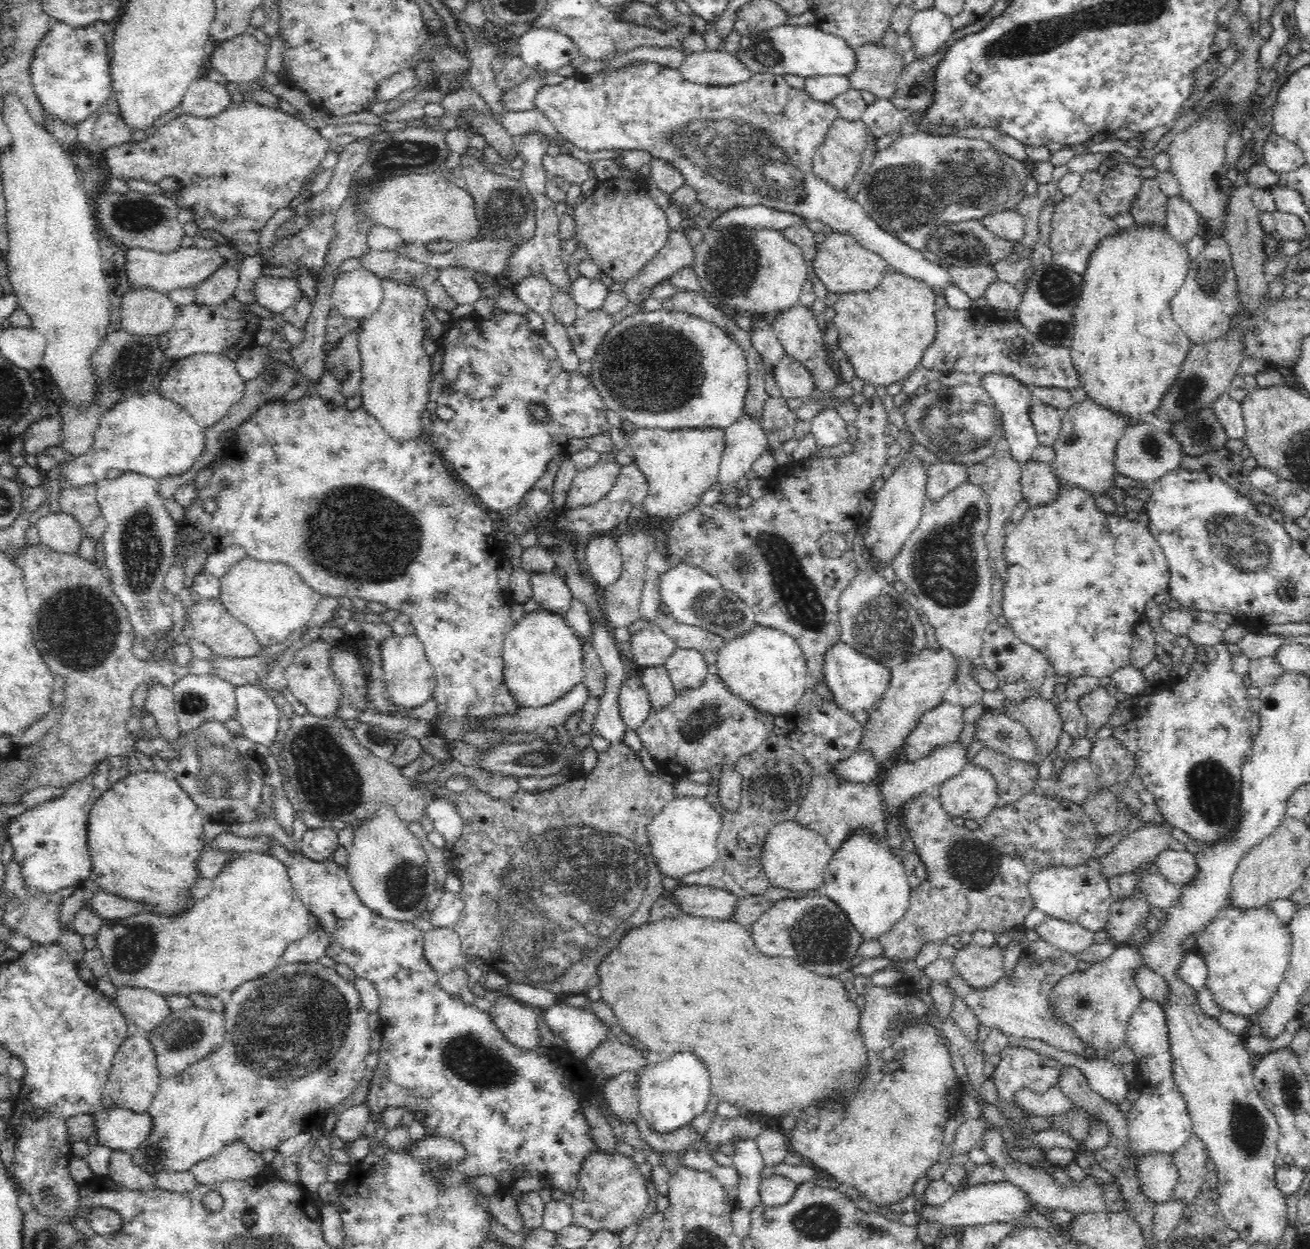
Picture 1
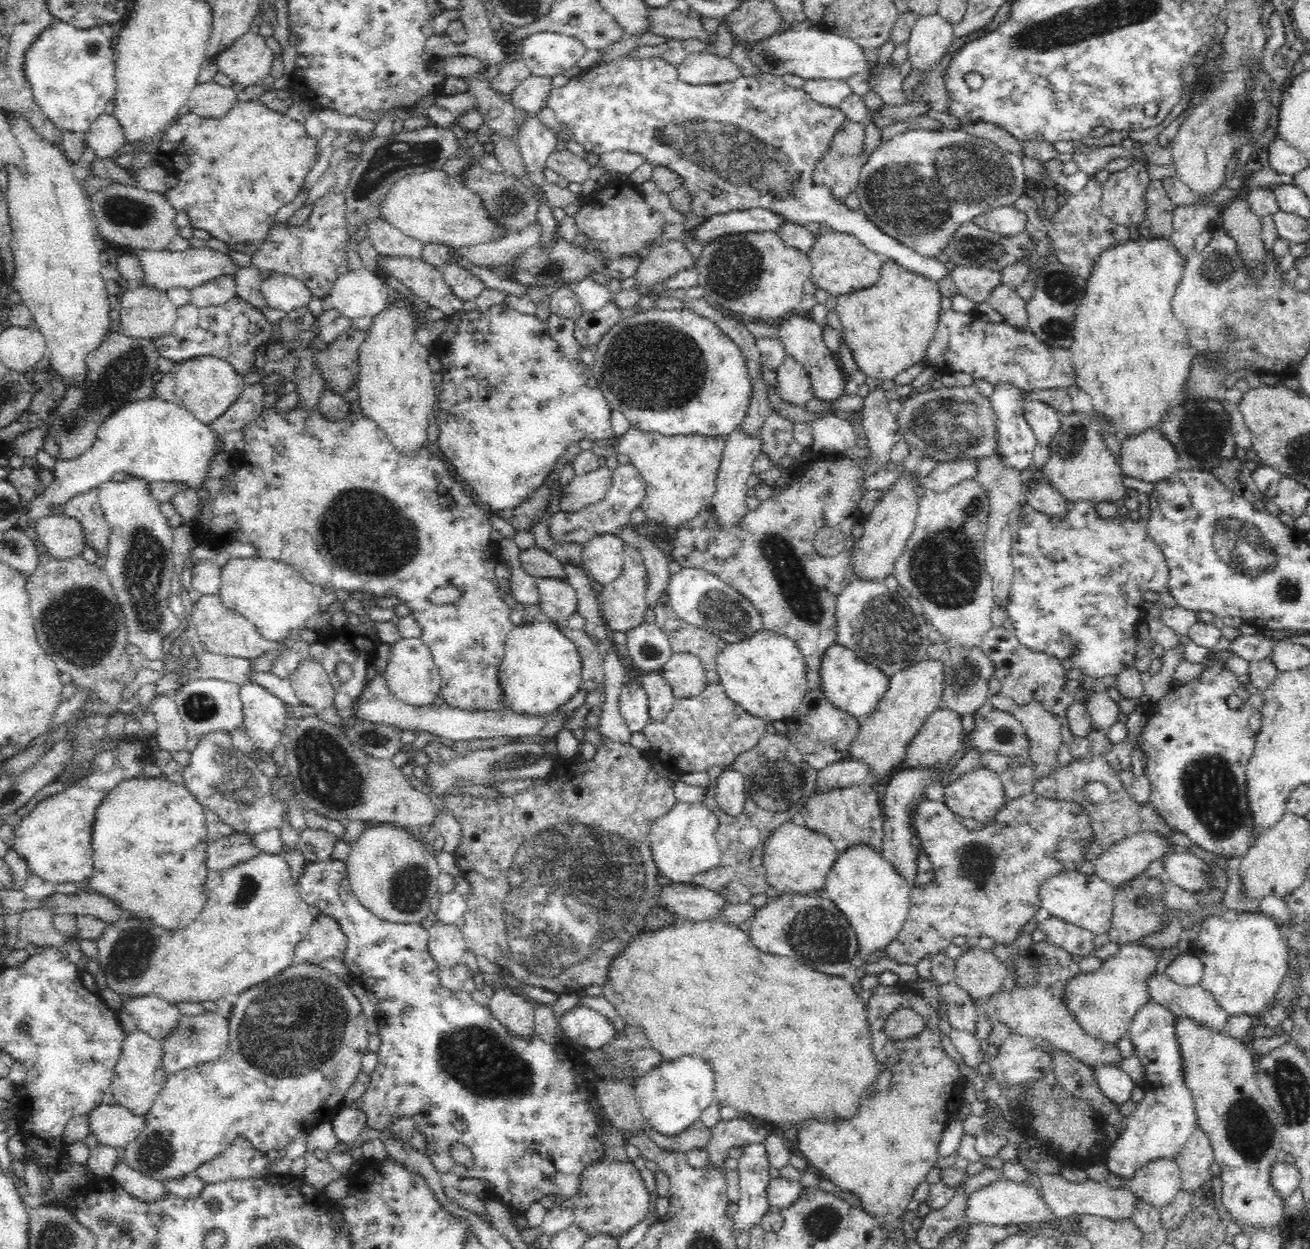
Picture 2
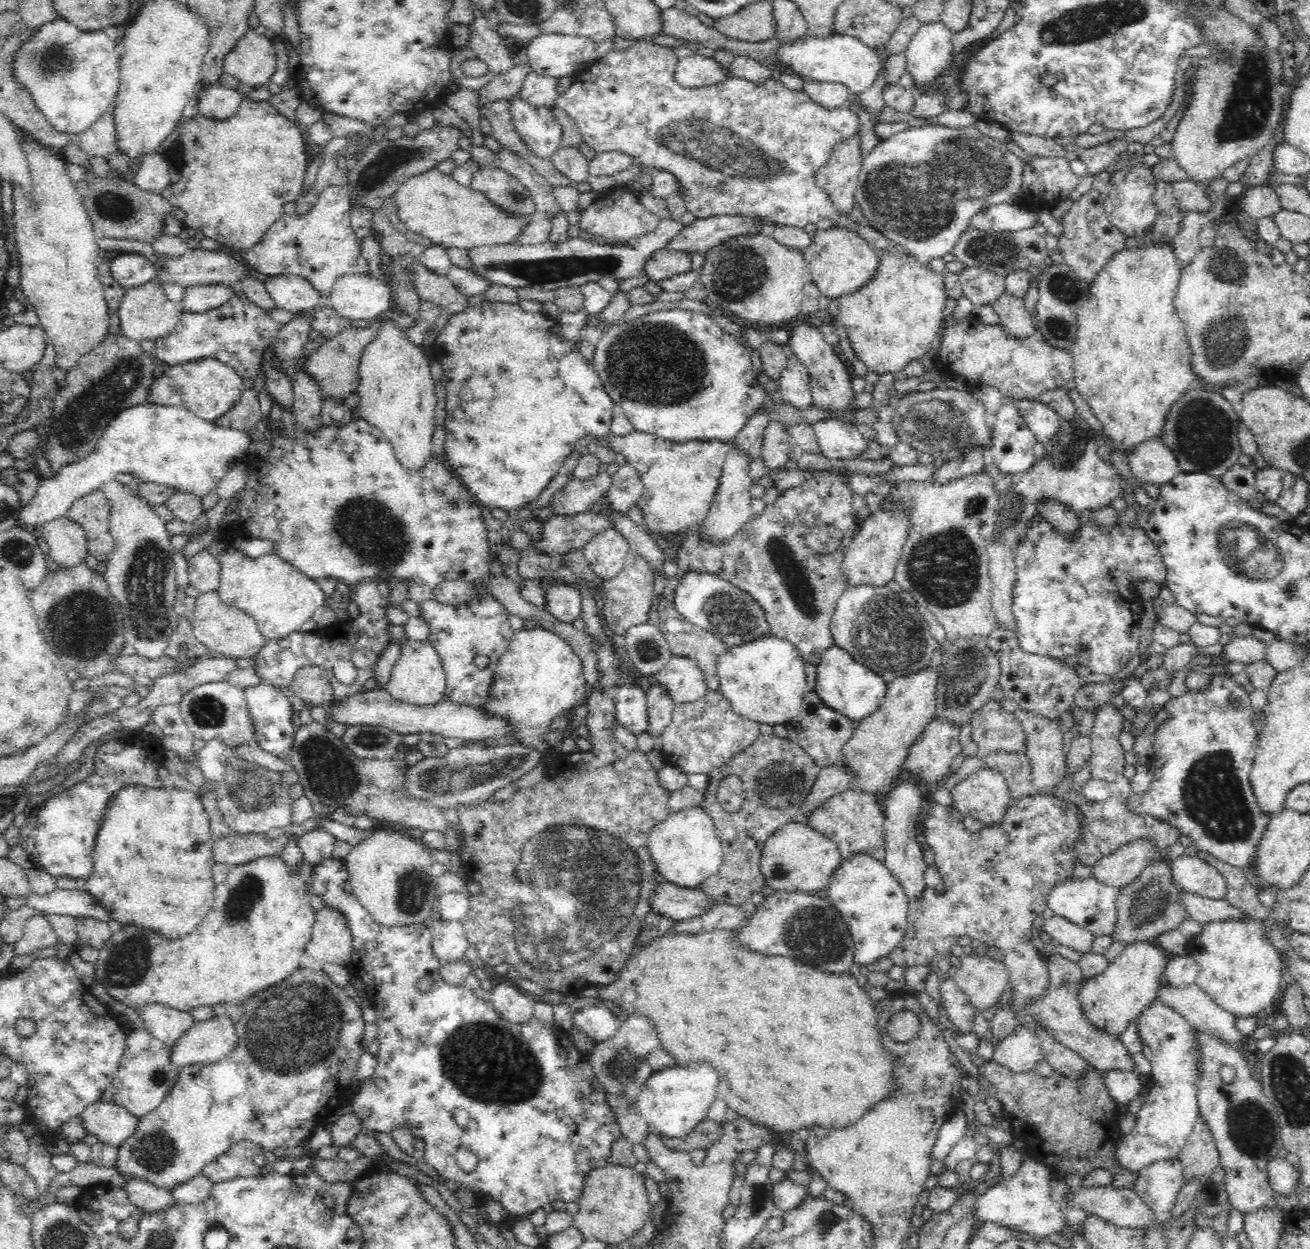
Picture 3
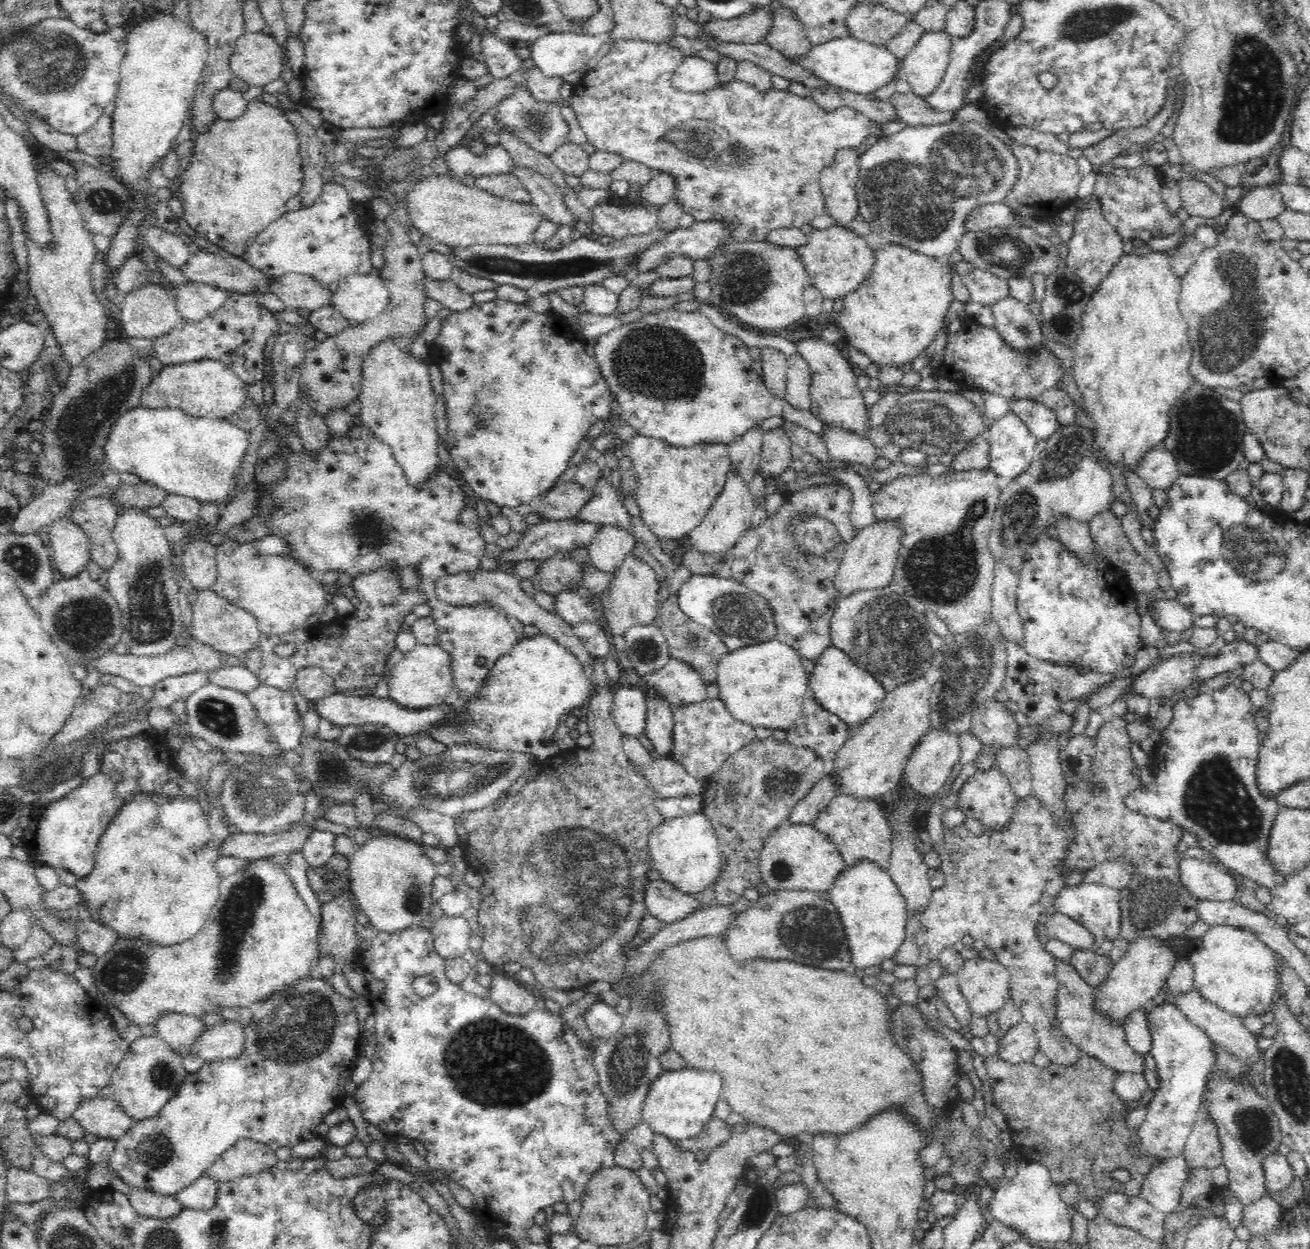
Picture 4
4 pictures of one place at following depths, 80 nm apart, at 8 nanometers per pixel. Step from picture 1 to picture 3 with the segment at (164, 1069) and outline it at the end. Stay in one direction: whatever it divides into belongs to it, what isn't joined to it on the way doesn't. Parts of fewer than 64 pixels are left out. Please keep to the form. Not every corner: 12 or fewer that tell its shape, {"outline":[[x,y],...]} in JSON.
{"outline":[[214,1016],[172,1047],[174,1065],[203,1065],[239,1046],[235,1020]]}

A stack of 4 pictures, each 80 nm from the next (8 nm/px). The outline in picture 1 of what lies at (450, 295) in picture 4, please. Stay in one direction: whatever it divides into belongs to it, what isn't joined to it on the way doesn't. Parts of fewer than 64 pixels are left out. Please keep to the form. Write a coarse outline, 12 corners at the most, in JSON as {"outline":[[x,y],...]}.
{"outline":[[398,252],[358,258],[376,276],[415,286],[428,306],[452,312],[458,302],[440,268]]}

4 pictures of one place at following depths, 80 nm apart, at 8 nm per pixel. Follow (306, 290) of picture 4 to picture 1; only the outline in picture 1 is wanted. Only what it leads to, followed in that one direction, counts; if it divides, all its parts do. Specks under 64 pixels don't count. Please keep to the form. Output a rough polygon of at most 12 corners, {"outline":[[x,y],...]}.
{"outline":[[262,274],[258,303],[283,313],[303,291],[297,278]]}

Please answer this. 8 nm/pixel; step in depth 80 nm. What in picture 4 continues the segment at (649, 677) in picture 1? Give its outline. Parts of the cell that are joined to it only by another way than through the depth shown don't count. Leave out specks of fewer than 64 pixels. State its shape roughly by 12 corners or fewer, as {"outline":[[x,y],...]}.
{"outline":[[647,693],[644,732],[658,756],[674,750],[675,710]]}

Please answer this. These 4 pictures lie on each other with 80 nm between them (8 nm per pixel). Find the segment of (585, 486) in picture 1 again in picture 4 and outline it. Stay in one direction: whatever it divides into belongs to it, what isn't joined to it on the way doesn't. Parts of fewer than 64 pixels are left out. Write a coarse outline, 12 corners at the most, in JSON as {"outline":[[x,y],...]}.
{"outline":[[557,483],[533,501],[542,521],[574,519],[592,493]]}

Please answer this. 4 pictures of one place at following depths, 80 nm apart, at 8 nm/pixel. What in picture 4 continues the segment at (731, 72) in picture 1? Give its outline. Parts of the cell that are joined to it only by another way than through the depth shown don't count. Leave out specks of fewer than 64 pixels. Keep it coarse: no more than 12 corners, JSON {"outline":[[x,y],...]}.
{"outline":[[685,58],[672,87],[703,94],[718,84],[717,65]]}

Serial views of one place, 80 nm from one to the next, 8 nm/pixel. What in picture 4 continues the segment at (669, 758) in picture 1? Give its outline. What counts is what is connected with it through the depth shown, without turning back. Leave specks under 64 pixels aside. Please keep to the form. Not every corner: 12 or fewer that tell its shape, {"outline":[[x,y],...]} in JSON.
{"outline":[[722,700],[678,708],[674,750],[708,778],[756,738]]}

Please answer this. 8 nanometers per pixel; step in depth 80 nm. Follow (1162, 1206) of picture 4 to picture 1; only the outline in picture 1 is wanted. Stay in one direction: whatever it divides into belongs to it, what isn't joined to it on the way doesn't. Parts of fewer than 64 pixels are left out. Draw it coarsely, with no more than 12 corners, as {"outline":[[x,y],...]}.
{"outline":[[1148,1154],[1136,1166],[1142,1194],[1174,1199],[1178,1167],[1170,1154]]}

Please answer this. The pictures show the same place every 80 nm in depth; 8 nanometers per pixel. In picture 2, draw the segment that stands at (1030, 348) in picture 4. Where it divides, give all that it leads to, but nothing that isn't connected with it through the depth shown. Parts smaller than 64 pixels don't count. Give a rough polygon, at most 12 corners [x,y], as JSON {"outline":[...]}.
{"outline":[[1002,284],[988,302],[1003,322],[1029,330],[1028,302]]}

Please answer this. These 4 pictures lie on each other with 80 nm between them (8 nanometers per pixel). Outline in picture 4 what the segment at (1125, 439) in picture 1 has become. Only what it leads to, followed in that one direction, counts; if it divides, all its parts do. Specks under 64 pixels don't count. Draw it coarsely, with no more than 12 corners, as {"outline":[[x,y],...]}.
{"outline":[[1163,447],[1145,456],[1136,474],[1168,492],[1179,478],[1175,457]]}

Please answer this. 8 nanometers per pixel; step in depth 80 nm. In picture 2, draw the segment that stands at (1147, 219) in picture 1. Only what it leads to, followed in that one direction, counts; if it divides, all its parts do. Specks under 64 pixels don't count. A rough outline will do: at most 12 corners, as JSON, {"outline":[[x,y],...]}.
{"outline":[[1153,179],[1146,194],[1148,217],[1141,231],[1169,239],[1174,210],[1162,180]]}

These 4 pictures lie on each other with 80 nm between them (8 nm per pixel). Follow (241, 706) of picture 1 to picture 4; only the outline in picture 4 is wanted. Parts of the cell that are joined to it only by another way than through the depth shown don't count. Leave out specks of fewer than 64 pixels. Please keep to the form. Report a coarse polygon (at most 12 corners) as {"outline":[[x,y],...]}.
{"outline":[[290,690],[247,695],[282,751],[297,750],[304,722]]}

